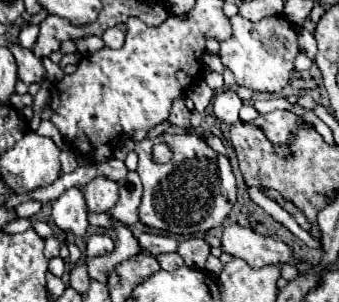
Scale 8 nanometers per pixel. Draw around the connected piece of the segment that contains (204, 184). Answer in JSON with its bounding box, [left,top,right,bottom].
[135,133,237,235]

